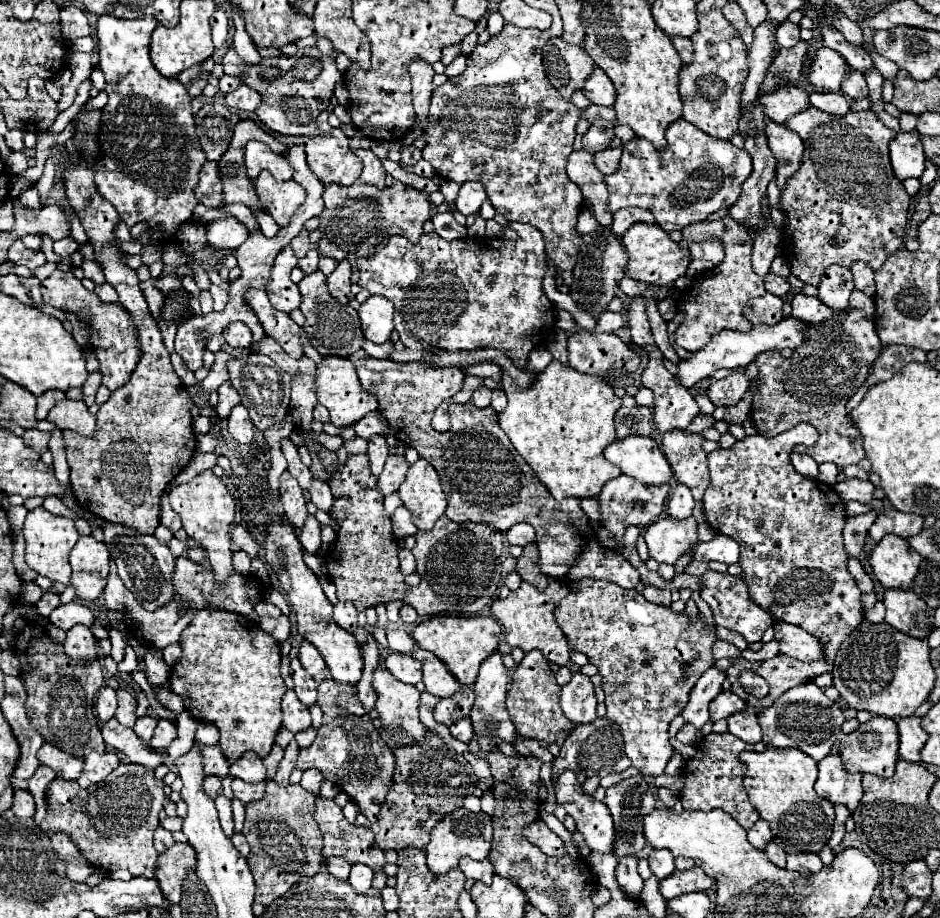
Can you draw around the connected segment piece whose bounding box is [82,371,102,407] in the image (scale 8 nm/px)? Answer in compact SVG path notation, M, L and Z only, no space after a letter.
M94 371L94 373L90 373L88 375L88 379L86 379L86 383L84 383L84 387L82 387L82 391L84 391L84 403L90 407L90 405L94 405L94 397L96 397L96 391L98 391L98 387L100 387L100 373L98 371Z

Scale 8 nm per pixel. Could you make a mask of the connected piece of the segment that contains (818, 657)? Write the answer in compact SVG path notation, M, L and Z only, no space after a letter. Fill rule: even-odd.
M776 623L774 625L774 639L780 639L780 653L790 655L800 661L826 661L824 643L814 637L812 633L804 631L802 627L790 623Z

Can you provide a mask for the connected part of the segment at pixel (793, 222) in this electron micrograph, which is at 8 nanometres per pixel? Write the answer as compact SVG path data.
M816 107L790 117L786 127L798 133L806 145L800 169L794 173L794 177L790 177L786 189L780 193L780 207L788 215L782 229L780 249L790 261L792 275L808 285L818 285L826 267L834 263L852 267L856 261L864 261L878 271L884 261L902 247L908 225L910 195L906 193L904 185L898 183L898 177L894 177L888 157L888 141L896 137L896 133L886 129L870 111L850 111L842 117L834 117Z

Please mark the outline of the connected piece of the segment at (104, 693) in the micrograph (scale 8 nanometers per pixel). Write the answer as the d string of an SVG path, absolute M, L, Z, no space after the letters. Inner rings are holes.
M102 687L98 691L98 701L96 701L96 713L100 725L106 725L114 713L116 713L116 691L110 687Z

